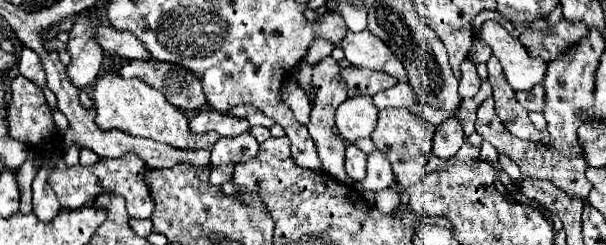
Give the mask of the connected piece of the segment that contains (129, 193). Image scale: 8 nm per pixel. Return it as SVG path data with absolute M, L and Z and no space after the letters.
M125 155L121 159L99 159L91 167L81 167L81 165L67 167L63 163L63 159L59 159L57 171L53 171L49 175L49 185L57 193L63 209L75 209L75 207L89 205L97 195L109 191L109 193L117 193L117 195L125 197L127 211L129 211L131 217L145 219L145 217L151 217L155 203L149 195L149 189L147 189L145 181L143 181L143 173L145 173L145 165L137 155Z

